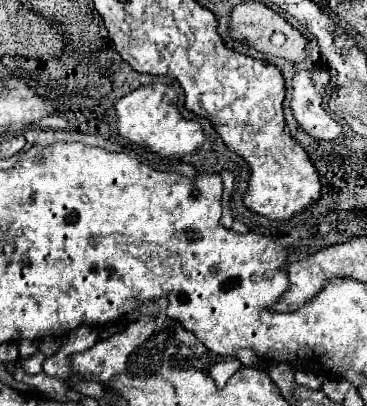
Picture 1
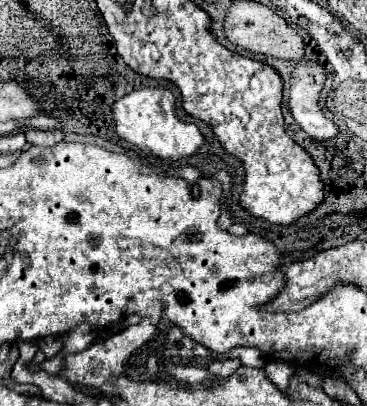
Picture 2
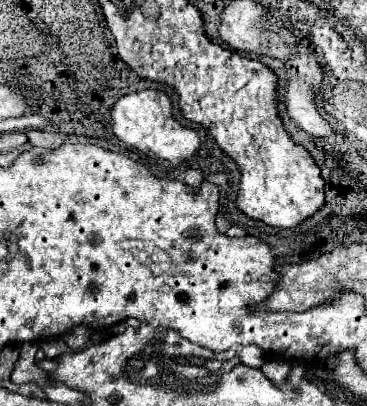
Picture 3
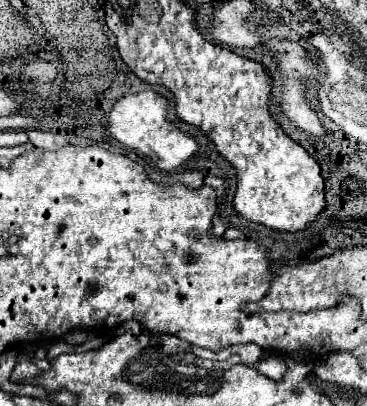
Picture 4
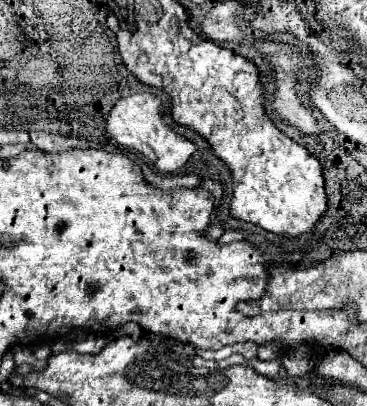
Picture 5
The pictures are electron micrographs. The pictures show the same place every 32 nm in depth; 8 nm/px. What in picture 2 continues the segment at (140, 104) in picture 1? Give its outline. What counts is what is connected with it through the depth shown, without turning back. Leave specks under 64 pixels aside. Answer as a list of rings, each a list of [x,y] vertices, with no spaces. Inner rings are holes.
[[[148,86],[122,96],[112,106],[112,118],[120,140],[136,146],[148,156],[160,158],[166,164],[174,164],[192,156],[204,144],[198,126],[192,122],[182,122],[176,116],[174,94],[166,86]]]

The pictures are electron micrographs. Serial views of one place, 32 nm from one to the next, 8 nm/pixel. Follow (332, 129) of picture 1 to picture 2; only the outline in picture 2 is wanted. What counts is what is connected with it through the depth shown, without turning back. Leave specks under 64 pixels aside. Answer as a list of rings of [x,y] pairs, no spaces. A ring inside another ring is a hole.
[[[310,60],[306,62],[304,76],[292,74],[292,86],[290,86],[290,98],[288,98],[288,108],[294,122],[306,134],[318,140],[338,136],[338,126],[334,126],[332,120],[328,120],[328,116],[320,110],[320,104],[318,104],[318,96],[324,80],[326,80],[324,68],[318,62]]]

